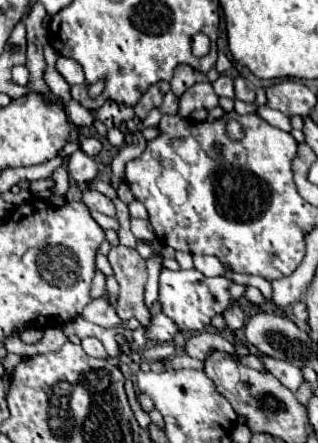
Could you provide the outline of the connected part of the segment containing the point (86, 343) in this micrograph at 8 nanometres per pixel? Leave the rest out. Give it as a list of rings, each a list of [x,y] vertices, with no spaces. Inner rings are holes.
[[[94,337],[82,339],[82,349],[86,351],[86,355],[96,357],[96,359],[106,359],[108,357],[106,351],[104,351],[104,347],[102,347],[102,343],[98,339],[94,339]]]

